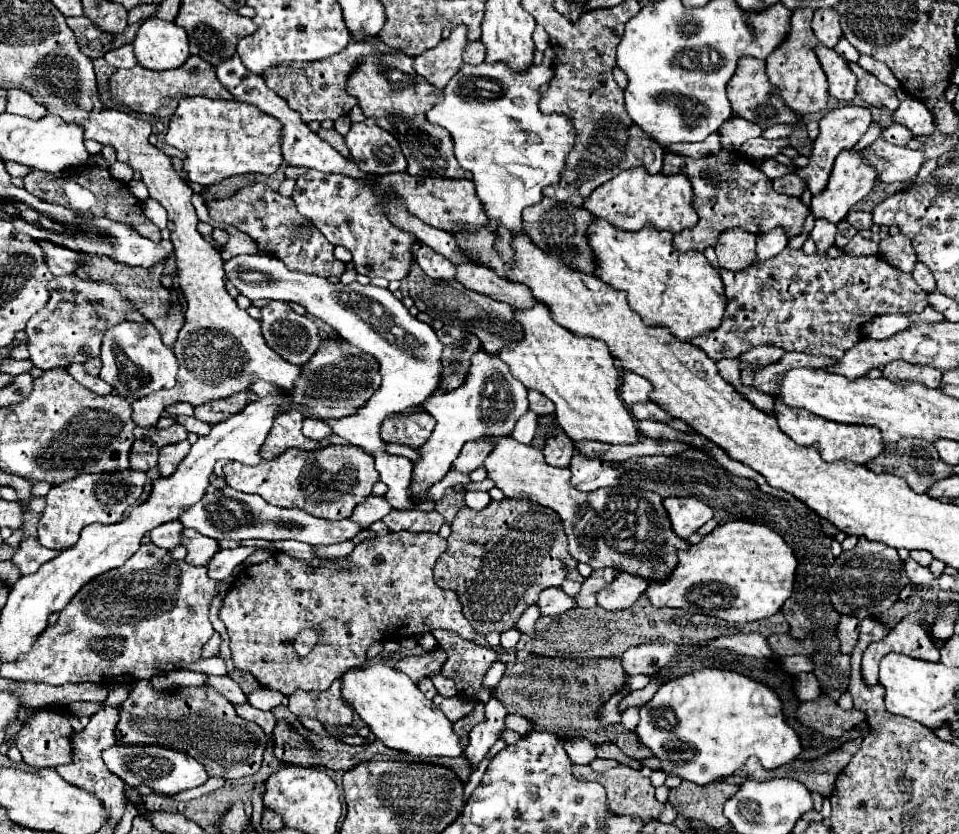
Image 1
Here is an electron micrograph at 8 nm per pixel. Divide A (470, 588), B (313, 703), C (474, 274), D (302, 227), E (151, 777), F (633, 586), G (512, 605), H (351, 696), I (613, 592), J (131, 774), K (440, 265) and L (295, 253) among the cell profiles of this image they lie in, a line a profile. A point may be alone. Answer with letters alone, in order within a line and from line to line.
A G
B
C
D L
E J
F I
H
K

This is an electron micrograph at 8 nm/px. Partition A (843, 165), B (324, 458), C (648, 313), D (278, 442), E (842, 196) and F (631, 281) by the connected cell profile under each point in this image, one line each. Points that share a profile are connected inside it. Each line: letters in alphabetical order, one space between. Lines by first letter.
A E
B
C F
D

